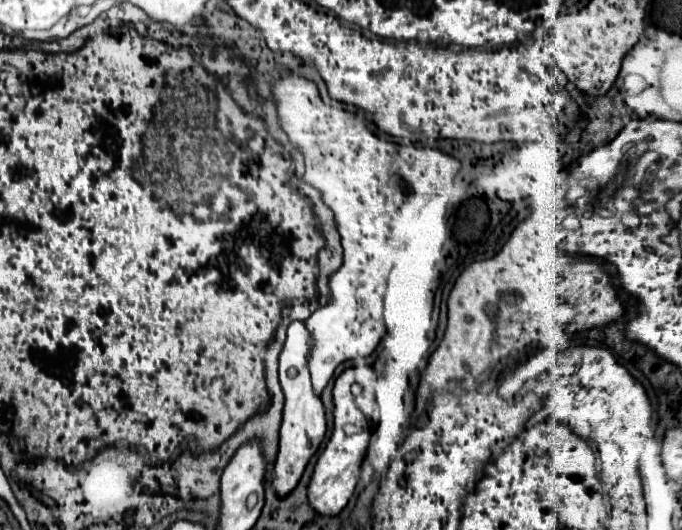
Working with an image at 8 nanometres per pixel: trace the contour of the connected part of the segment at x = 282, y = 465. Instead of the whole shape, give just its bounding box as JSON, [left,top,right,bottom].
[275,321,325,495]

